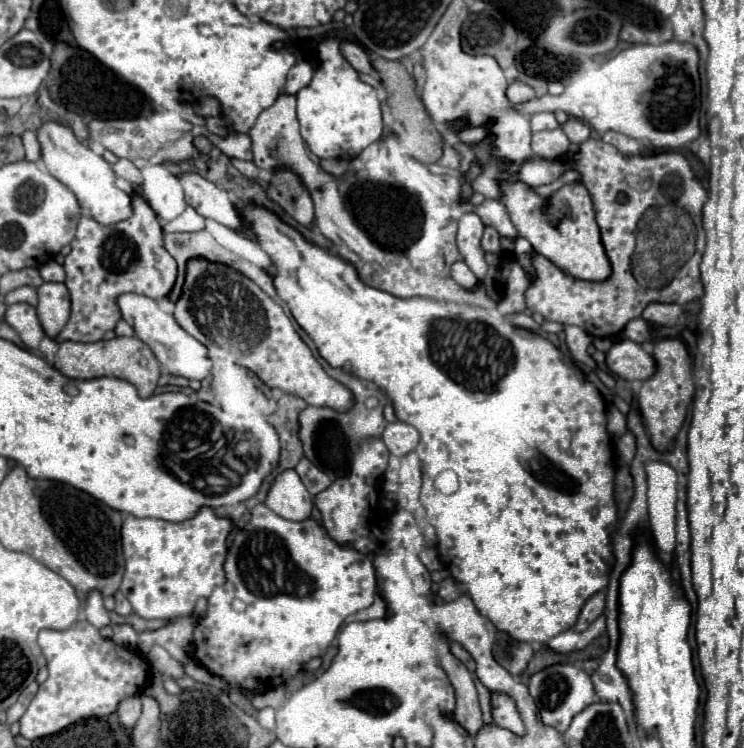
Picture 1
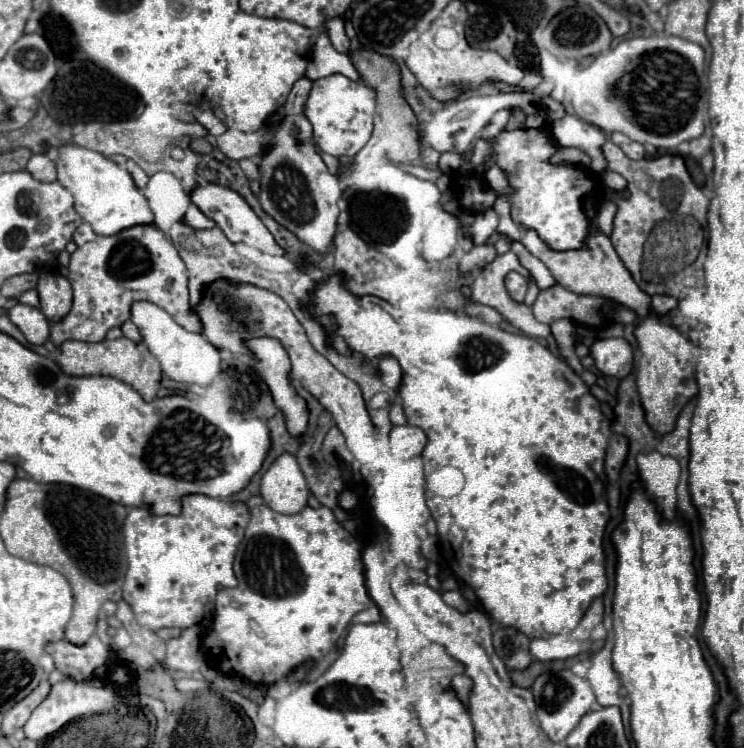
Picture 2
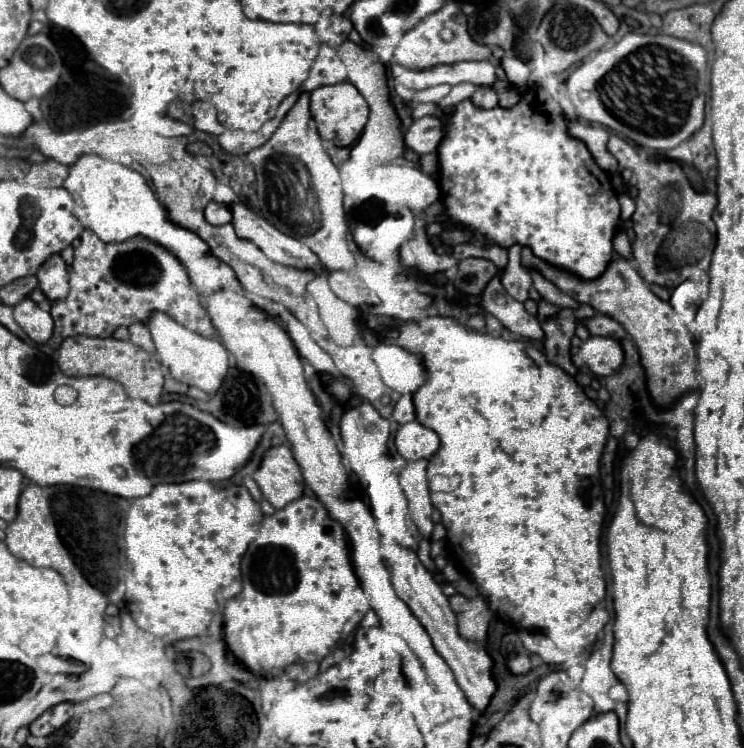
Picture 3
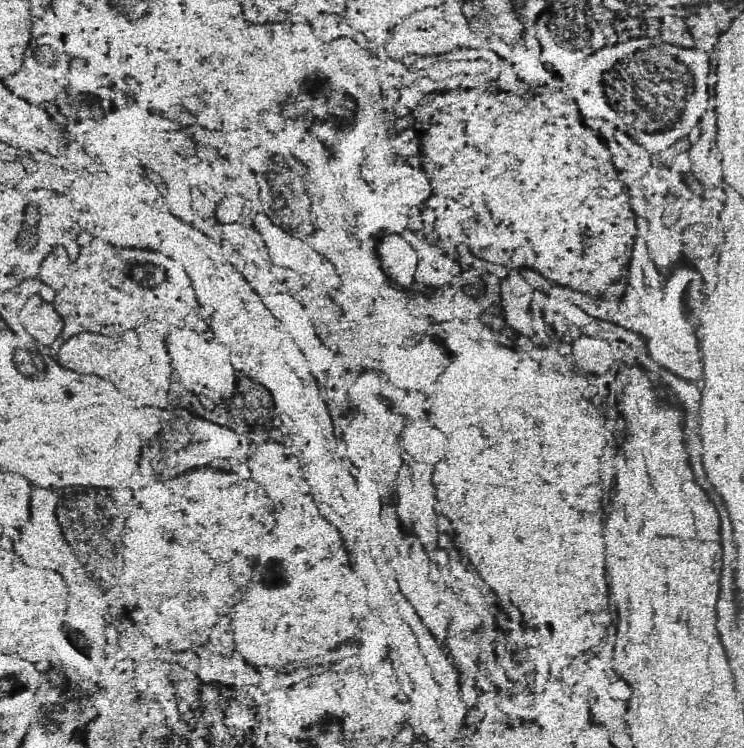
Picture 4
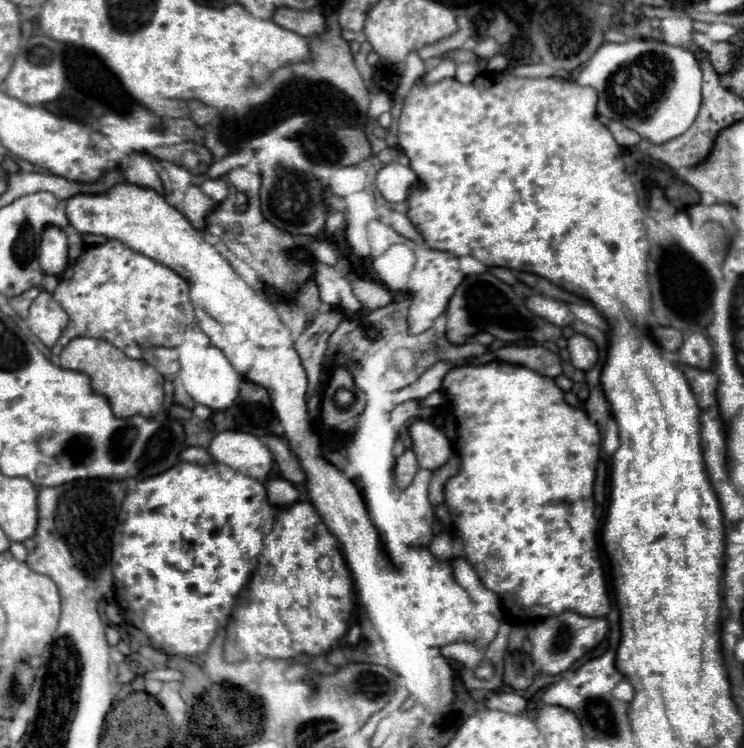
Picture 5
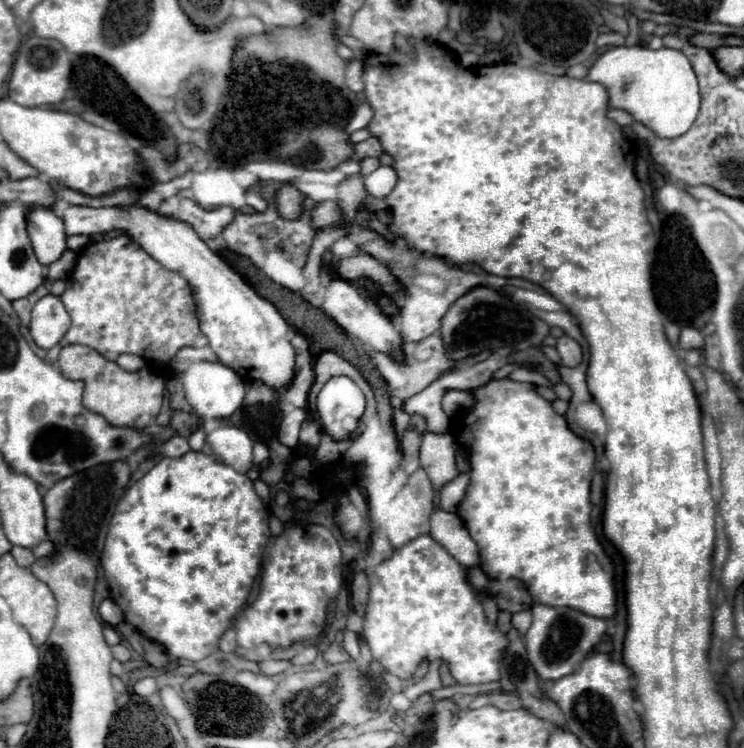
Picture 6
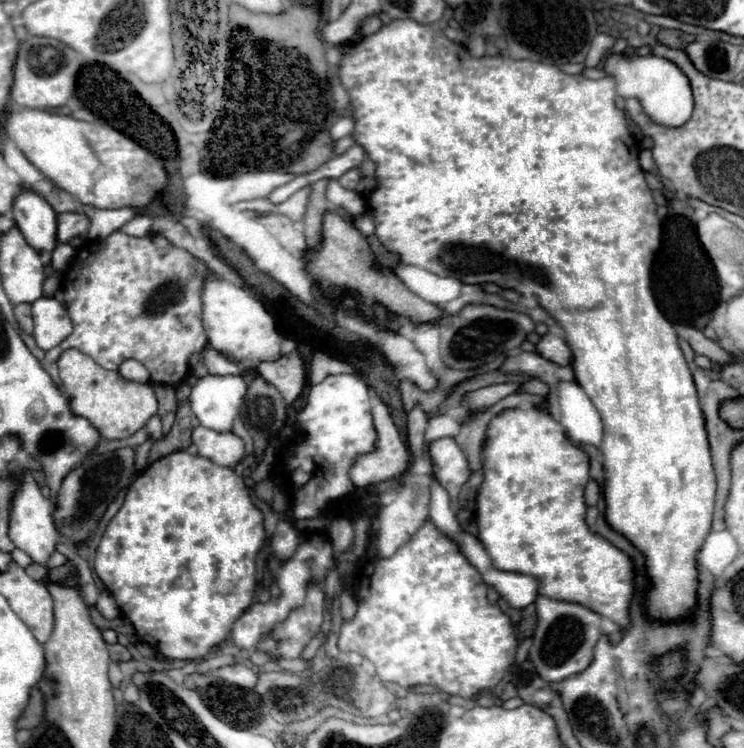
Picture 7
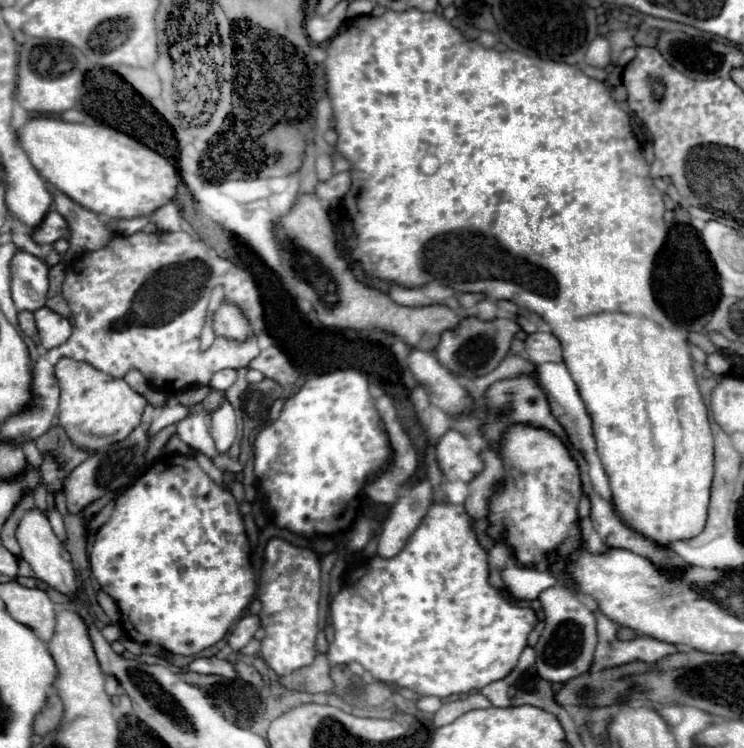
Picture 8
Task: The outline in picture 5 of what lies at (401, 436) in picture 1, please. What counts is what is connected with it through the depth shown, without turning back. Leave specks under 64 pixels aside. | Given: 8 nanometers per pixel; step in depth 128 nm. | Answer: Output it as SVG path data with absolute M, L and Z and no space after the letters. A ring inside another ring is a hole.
M418 418L414 420L408 432L412 438L412 448L416 452L420 468L438 470L442 464L446 464L446 460L452 454L452 446L440 428L436 428L428 420Z

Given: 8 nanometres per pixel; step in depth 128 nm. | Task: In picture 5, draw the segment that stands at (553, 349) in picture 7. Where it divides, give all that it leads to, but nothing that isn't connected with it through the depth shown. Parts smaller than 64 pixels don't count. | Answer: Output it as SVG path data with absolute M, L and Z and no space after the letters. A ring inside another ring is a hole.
M574 334L568 340L568 352L572 364L580 370L590 370L598 362L598 346L584 334Z

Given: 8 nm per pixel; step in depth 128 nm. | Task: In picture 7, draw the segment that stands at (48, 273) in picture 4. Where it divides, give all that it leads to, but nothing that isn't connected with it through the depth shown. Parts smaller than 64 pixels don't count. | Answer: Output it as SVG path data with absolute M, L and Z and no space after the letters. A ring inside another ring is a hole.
M24 188L14 200L12 214L26 242L36 252L52 252L58 246L56 212L42 196L36 196L36 192L28 192Z

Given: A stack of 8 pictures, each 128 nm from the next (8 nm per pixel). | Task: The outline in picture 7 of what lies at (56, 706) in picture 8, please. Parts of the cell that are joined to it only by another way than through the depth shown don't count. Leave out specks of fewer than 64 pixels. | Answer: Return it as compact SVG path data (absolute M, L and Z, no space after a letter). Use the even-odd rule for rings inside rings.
M34 688L34 690L30 692L30 702L28 702L26 710L22 712L22 716L20 716L20 720L18 720L18 728L28 728L28 730L30 730L30 728L36 728L36 724L40 724L42 716L44 716L42 696L40 696L40 692Z

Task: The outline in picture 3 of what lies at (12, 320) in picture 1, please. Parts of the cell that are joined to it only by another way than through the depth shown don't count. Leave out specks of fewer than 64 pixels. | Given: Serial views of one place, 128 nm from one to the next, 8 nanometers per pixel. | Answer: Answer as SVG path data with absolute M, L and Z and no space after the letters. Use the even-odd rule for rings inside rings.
M24 298L14 306L14 318L28 338L36 344L44 344L52 336L52 316L48 310L34 304L30 298Z

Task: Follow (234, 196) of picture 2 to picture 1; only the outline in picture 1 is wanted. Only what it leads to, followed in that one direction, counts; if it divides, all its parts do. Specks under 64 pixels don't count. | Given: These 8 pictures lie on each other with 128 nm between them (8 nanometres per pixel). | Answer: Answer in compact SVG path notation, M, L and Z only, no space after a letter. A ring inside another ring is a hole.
M192 172L180 174L178 180L184 188L188 206L192 206L198 214L202 214L204 218L212 218L234 230L242 228L244 222L226 190L220 190L212 182L204 180L200 174Z

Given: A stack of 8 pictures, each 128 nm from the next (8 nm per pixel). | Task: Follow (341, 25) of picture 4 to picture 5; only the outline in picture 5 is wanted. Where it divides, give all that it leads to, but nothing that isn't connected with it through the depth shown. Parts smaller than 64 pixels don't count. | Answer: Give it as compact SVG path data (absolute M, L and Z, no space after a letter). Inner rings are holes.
M280 8L280 12L276 12L276 16L272 20L276 24L280 24L282 28L288 28L306 38L320 36L326 30L326 18L316 10L296 12L292 8Z

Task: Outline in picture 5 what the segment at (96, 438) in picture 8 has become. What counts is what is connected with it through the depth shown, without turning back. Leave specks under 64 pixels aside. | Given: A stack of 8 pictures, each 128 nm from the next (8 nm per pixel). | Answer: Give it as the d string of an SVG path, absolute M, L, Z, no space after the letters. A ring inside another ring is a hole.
M74 338L70 340L62 354L60 354L60 366L66 370L84 372L92 380L92 388L108 398L112 404L112 410L120 418L128 418L134 414L160 418L164 414L164 378L162 374L146 364L144 360L132 360L124 354L124 350L112 346L110 342L102 338Z

